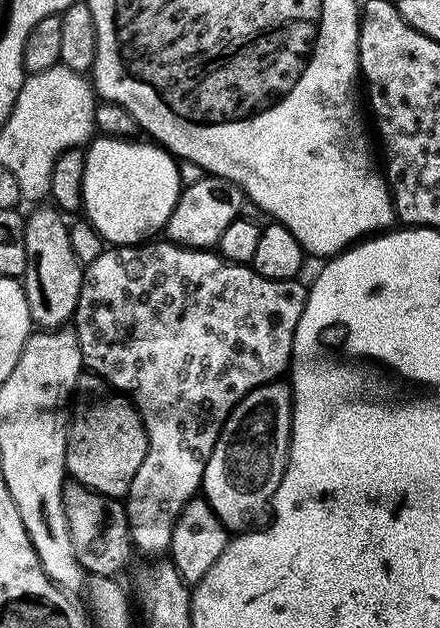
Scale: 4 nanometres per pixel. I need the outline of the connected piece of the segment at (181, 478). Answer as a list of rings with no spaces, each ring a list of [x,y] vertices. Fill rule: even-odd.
[[[147,241],[133,247],[111,245],[103,249],[107,251],[101,252],[91,264],[86,264],[79,294],[79,308],[73,316],[73,330],[79,338],[79,348],[86,370],[98,375],[116,392],[126,395],[143,418],[143,428],[147,431],[147,452],[145,461],[141,461],[141,469],[137,469],[137,477],[133,477],[125,496],[127,520],[131,526],[131,542],[136,548],[156,547],[157,550],[166,552],[171,545],[175,518],[179,516],[184,505],[196,498],[197,492],[203,486],[205,465],[213,453],[213,445],[229,413],[253,389],[257,389],[263,383],[278,380],[282,376],[279,374],[282,371],[284,374],[290,368],[297,321],[303,312],[308,288],[304,284],[302,287],[298,278],[266,279],[258,275],[255,268],[250,265],[229,265],[223,255],[211,249],[189,247],[174,241],[159,242]]]

